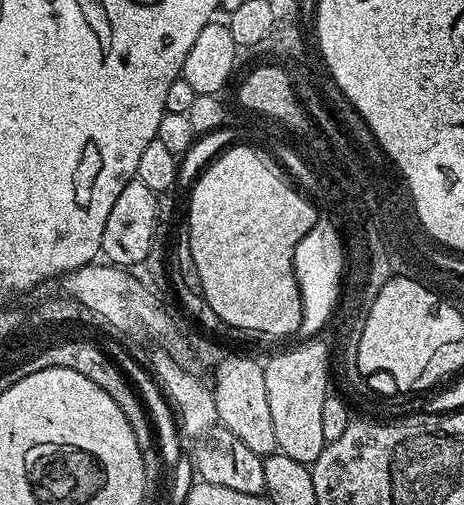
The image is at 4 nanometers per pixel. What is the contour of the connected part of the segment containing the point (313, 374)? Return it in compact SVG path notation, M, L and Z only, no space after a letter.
M300 340L300 345L269 358L263 365L265 395L269 395L269 416L273 419L278 452L308 467L315 464L327 444L321 414L329 396L327 372L331 369L331 361L327 358L327 345L321 340Z

